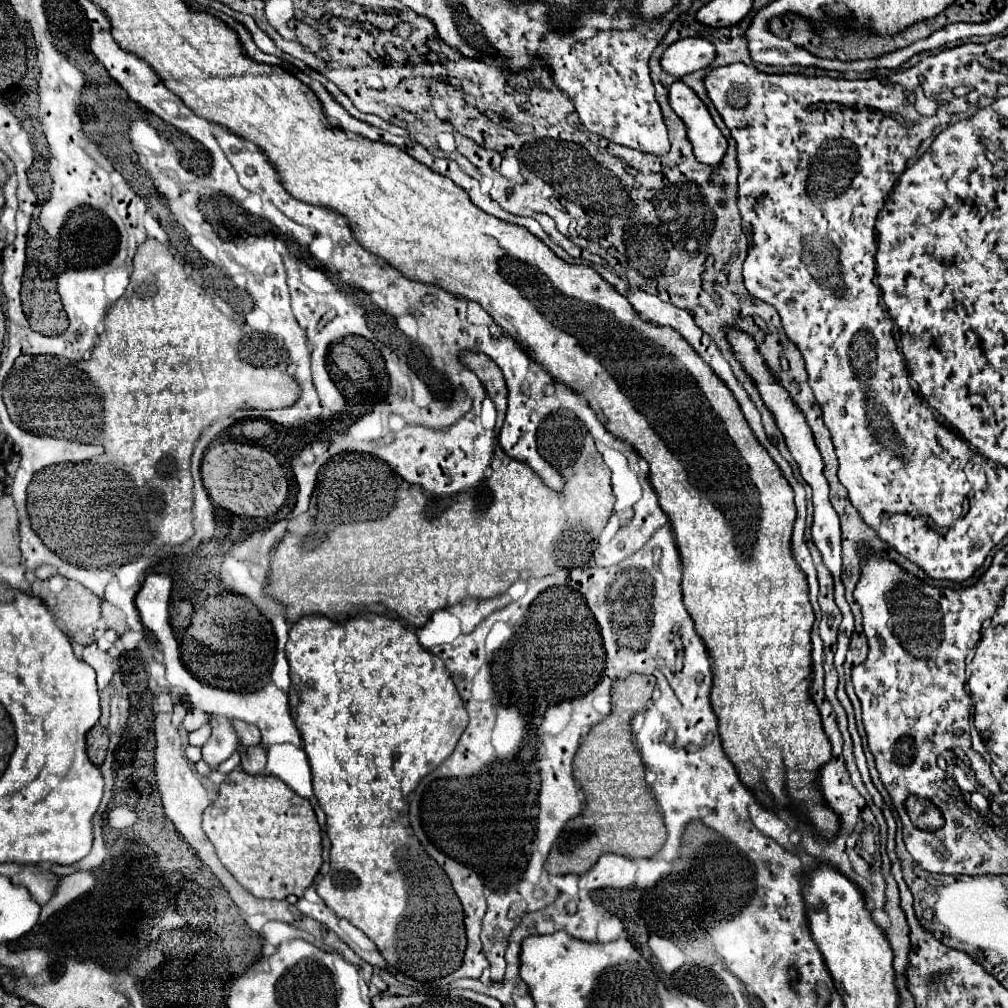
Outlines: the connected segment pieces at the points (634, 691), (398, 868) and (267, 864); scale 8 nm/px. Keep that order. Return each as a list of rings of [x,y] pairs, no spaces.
[[[629,675],[613,683],[611,713],[587,733],[573,761],[573,775],[585,793],[585,809],[567,821],[559,839],[553,843],[545,863],[549,873],[585,873],[603,853],[653,857],[667,839],[663,817],[645,783],[645,765],[629,731],[633,713],[647,707],[653,687],[653,675]]]
[[[357,613],[355,617],[347,617],[345,621],[333,621],[325,615],[303,615],[289,631],[285,655],[291,665],[289,703],[291,703],[291,709],[295,703],[295,725],[301,731],[303,747],[305,747],[305,753],[307,753],[307,759],[311,765],[311,773],[313,773],[313,791],[315,791],[315,797],[317,797],[321,809],[327,815],[327,835],[331,839],[331,853],[329,853],[331,871],[327,875],[323,875],[323,879],[317,885],[319,897],[325,901],[325,905],[335,915],[345,917],[355,927],[359,927],[377,945],[377,949],[385,957],[385,961],[389,965],[393,965],[397,971],[401,971],[403,975],[411,977],[411,979],[419,979],[419,981],[433,981],[433,979],[441,979],[441,977],[453,973],[461,965],[465,945],[467,945],[465,925],[463,925],[463,909],[461,909],[461,903],[459,903],[449,879],[443,877],[445,875],[443,869],[429,855],[425,855],[421,843],[413,837],[411,827],[407,827],[407,795],[417,787],[417,783],[427,773],[437,769],[449,757],[449,753],[455,749],[455,745],[469,721],[465,705],[447,673],[443,661],[419,645],[413,629],[405,627],[399,619],[393,619],[393,617],[387,617],[381,613]]]
[[[243,769],[231,771],[229,777],[235,783],[221,783],[219,799],[203,813],[203,831],[215,845],[219,861],[237,879],[237,883],[257,899],[285,899],[287,895],[303,897],[321,867],[321,827],[311,803],[291,791],[291,787],[279,781],[279,777],[249,775]]]

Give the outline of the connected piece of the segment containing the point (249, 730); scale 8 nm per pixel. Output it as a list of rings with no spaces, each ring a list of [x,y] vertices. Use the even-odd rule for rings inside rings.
[[[233,721],[231,723],[237,737],[239,737],[239,747],[257,747],[261,743],[261,737],[257,735],[257,729],[245,721]]]

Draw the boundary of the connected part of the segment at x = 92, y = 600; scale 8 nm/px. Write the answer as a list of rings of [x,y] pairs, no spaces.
[[[53,575],[51,579],[45,579],[45,581],[35,581],[31,585],[31,593],[41,597],[49,609],[49,613],[55,617],[55,619],[61,619],[63,625],[67,627],[67,631],[71,633],[73,641],[81,643],[81,645],[91,645],[95,639],[93,639],[93,633],[97,629],[97,619],[99,619],[99,599],[83,585],[71,581],[71,579],[65,579],[65,577],[59,577],[59,575]]]

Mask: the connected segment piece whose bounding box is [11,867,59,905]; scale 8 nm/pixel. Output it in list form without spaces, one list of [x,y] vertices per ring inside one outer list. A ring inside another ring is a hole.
[[[25,867],[19,875],[13,875],[11,879],[17,885],[29,887],[29,891],[33,893],[33,897],[39,905],[45,905],[53,897],[57,883],[59,883],[59,879],[53,879],[53,875],[49,875],[49,873],[33,873],[31,867]]]

